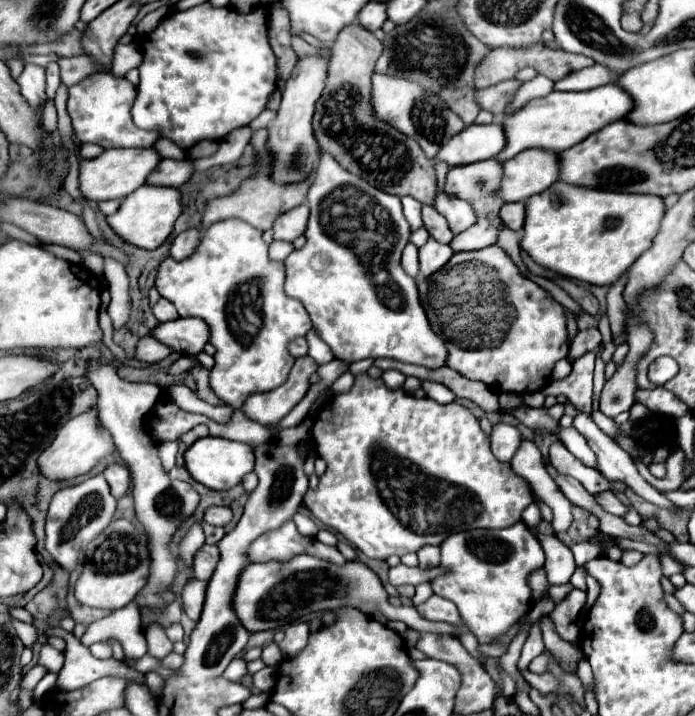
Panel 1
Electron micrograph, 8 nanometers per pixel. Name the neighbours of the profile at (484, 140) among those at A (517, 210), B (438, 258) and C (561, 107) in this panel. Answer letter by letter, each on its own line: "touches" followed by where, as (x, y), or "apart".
A: apart
B: apart
C: touches (506, 141)

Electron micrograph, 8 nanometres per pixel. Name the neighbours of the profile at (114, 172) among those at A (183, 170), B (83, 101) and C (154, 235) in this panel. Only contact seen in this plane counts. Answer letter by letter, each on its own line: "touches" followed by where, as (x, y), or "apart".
A: touches (153, 171)
B: touches (129, 147)
C: touches (133, 191)

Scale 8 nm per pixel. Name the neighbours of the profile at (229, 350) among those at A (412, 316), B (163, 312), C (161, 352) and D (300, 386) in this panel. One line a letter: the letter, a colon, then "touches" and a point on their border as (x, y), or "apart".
A: touches (295, 298)
B: touches (172, 303)
C: apart
D: touches (272, 388)

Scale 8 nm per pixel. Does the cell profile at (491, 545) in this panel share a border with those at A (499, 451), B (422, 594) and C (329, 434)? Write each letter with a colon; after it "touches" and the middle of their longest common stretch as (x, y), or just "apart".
A: apart
B: touches (432, 588)
C: touches (479, 528)

